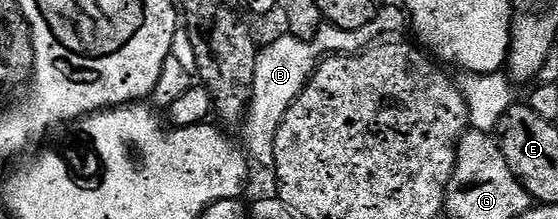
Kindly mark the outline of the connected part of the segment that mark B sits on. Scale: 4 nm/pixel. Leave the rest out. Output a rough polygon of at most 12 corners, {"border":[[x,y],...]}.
{"border":[[321,22],[258,49],[239,147],[246,203],[279,196],[281,120],[326,56],[357,54],[383,30]]}

